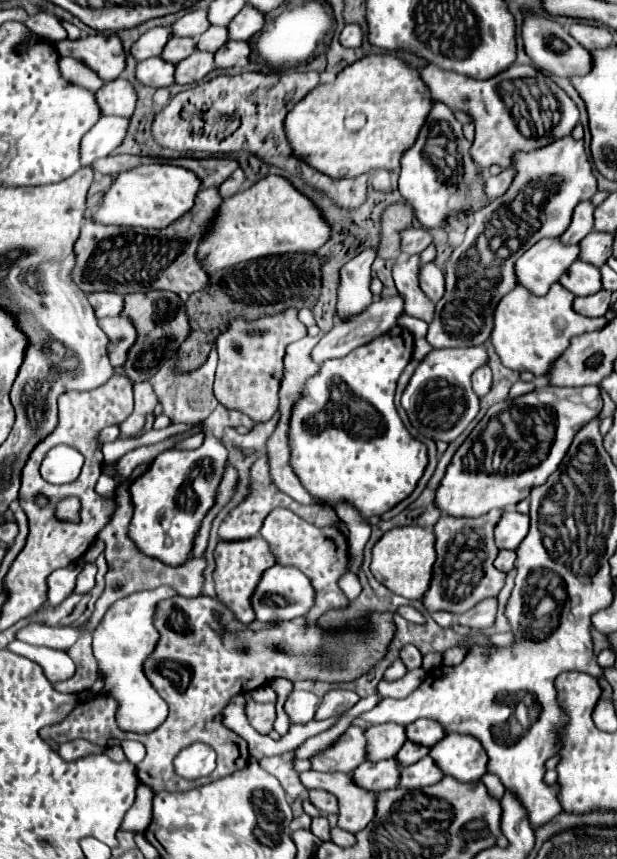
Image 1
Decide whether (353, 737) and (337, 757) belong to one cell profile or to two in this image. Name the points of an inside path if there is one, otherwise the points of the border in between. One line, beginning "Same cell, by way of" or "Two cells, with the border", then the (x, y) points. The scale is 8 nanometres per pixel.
Same cell, by way of (347, 749)

